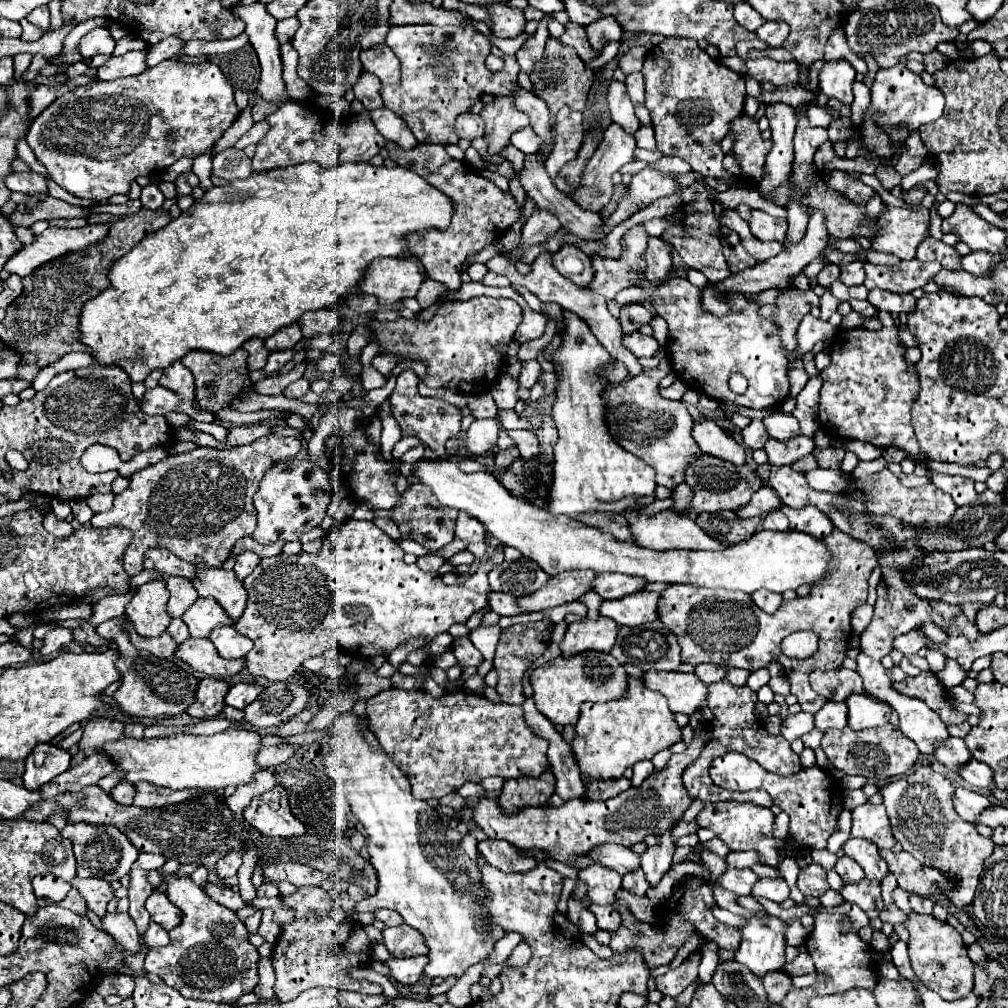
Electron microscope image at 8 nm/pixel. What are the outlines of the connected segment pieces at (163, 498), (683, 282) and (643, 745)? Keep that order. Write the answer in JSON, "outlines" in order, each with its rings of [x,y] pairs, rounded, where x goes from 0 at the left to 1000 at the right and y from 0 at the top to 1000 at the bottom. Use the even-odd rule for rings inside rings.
{"outlines":[[[[262,433],[252,437],[244,442],[226,442],[222,446],[202,444],[196,442],[188,448],[167,452],[157,460],[151,460],[143,466],[131,470],[127,484],[113,492],[113,502],[107,508],[93,510],[91,524],[107,524],[107,522],[121,522],[131,528],[131,538],[123,546],[123,565],[129,571],[135,571],[143,565],[143,550],[147,544],[167,544],[177,554],[192,560],[192,562],[208,562],[218,563],[220,558],[228,550],[228,542],[234,536],[244,534],[252,528],[254,522],[254,506],[250,492],[256,486],[260,472],[276,458],[284,458],[292,454],[300,444],[296,435],[280,435],[280,433]]],[[[665,276],[657,282],[653,282],[647,292],[645,292],[645,300],[651,308],[653,313],[657,313],[663,319],[663,339],[661,339],[661,347],[663,347],[663,359],[671,371],[671,375],[675,379],[679,379],[679,383],[683,387],[690,387],[696,389],[712,399],[728,399],[740,405],[762,405],[762,403],[772,403],[776,401],[776,397],[780,397],[782,387],[784,387],[784,379],[780,375],[780,349],[776,347],[774,335],[772,335],[772,323],[768,323],[768,319],[764,319],[762,315],[754,315],[752,313],[752,302],[742,300],[736,292],[724,290],[724,312],[722,313],[706,313],[704,310],[700,310],[696,306],[696,290],[700,286],[690,286],[687,284],[681,276]],[[734,369],[736,373],[740,373],[742,377],[742,387],[738,391],[728,391],[722,385],[722,375],[724,371]]],[[[625,673],[623,692],[601,698],[579,696],[569,726],[571,730],[565,736],[565,742],[573,756],[577,776],[613,774],[623,760],[629,760],[635,754],[645,754],[651,746],[677,734],[675,720],[669,716],[661,692],[649,685],[641,685],[637,673]]]]}

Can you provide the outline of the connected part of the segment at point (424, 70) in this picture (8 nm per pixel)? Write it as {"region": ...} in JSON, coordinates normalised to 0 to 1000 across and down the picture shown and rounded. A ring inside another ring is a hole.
{"region":[[[391,25],[383,36],[383,46],[399,60],[399,81],[395,85],[379,85],[377,93],[381,105],[395,113],[419,143],[454,143],[450,119],[458,111],[464,111],[478,93],[504,93],[516,69],[512,58],[504,56],[504,71],[488,73],[480,65],[480,60],[486,54],[486,42],[470,26],[454,30],[452,26]]]}

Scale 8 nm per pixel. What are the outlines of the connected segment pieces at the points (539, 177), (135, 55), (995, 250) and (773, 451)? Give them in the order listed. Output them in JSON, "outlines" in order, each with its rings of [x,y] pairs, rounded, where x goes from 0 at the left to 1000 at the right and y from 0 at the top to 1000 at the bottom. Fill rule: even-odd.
{"outlines":[[[[528,153],[528,155],[522,155],[522,161],[520,161],[520,169],[514,173],[516,175],[516,183],[520,185],[522,192],[532,200],[534,206],[540,206],[544,210],[548,210],[556,220],[558,220],[558,226],[563,228],[565,232],[577,236],[577,238],[597,238],[601,232],[597,230],[597,224],[599,224],[599,218],[595,212],[589,212],[589,210],[583,210],[583,208],[573,208],[573,204],[569,204],[569,200],[565,200],[565,196],[562,192],[558,192],[546,179],[546,175],[542,173],[542,167],[540,167],[540,159],[534,157],[534,153]]],[[[145,50],[125,52],[123,56],[111,56],[103,65],[97,67],[95,77],[97,79],[115,79],[115,77],[123,77],[123,75],[135,75],[145,69],[143,56],[145,56]]],[[[948,202],[946,212],[935,218],[935,230],[950,232],[964,248],[978,248],[982,252],[992,252],[992,246],[998,242],[996,228],[980,222],[956,202]]],[[[788,433],[782,438],[768,438],[766,435],[760,438],[760,450],[764,462],[786,462],[790,456],[806,450],[810,444],[808,437],[802,433]]]]}

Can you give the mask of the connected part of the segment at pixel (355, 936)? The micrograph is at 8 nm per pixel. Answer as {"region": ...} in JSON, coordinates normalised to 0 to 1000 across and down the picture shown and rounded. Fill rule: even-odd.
{"region":[[[317,879],[296,881],[296,885],[288,891],[280,891],[282,897],[294,903],[294,915],[280,921],[280,929],[272,938],[270,956],[274,964],[272,984],[276,992],[290,992],[298,984],[313,980],[313,978],[333,978],[339,982],[349,982],[357,986],[379,986],[375,976],[365,972],[349,972],[345,964],[349,960],[361,960],[367,954],[367,933],[361,921],[353,915],[333,917],[325,905],[329,903],[325,887]],[[313,905],[317,911],[308,913],[306,907]]]}

